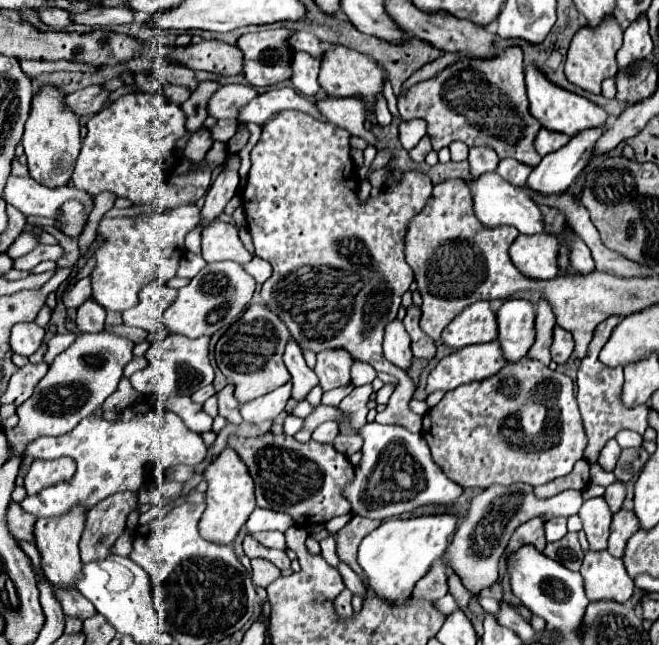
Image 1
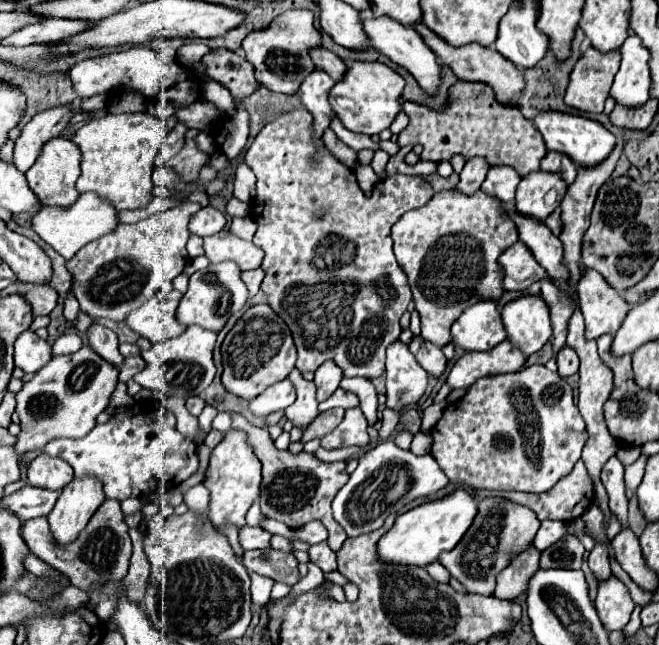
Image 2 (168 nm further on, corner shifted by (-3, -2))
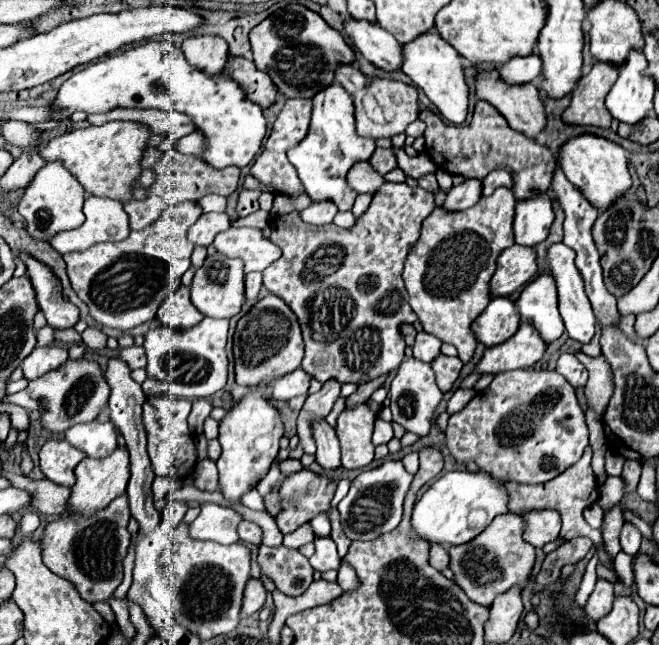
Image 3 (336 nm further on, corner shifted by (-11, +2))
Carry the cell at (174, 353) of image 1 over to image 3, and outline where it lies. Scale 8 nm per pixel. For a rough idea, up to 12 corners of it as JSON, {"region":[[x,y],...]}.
{"region":[[228,318],[144,336],[146,372],[186,398],[226,386]]}

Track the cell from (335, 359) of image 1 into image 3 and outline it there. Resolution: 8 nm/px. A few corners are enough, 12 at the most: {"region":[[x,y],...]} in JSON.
{"region":[[328,380],[298,416],[304,454],[316,452],[312,424],[328,416],[340,384]]}

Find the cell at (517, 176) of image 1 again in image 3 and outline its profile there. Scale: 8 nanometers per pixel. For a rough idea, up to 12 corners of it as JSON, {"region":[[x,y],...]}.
{"region":[[492,170],[482,180],[482,196],[490,196],[496,188],[512,188],[512,174]]}

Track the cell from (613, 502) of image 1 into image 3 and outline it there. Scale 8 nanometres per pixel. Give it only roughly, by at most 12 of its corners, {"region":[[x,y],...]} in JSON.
{"region":[[623,550],[614,570],[625,587],[633,584],[632,557]]}

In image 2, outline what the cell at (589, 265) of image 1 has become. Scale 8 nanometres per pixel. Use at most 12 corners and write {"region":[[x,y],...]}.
{"region":[[600,272],[578,282],[586,336],[616,334],[630,304]]}

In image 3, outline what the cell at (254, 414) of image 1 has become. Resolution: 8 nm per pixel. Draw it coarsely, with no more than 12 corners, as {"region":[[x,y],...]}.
{"region":[[302,368],[276,378],[272,394],[284,402],[308,392],[310,378]]}

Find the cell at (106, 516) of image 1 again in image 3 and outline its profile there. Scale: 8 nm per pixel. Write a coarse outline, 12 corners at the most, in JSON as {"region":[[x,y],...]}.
{"region":[[128,496],[44,530],[44,564],[106,602],[128,554]]}

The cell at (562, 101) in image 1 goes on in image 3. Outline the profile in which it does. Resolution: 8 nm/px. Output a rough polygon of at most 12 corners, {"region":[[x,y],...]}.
{"region":[[584,134],[560,148],[564,176],[598,210],[632,186],[624,148]]}

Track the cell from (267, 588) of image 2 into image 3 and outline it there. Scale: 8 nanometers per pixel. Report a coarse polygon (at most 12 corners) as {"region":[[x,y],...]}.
{"region":[[250,578],[244,588],[240,616],[262,610],[266,600],[260,580]]}

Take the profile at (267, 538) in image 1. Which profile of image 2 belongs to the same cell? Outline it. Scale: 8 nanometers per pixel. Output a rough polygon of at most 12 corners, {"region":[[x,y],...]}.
{"region":[[252,526],[240,528],[244,550],[270,548],[272,534]]}

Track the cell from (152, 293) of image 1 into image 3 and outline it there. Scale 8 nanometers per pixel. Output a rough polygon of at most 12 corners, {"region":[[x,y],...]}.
{"region":[[180,286],[162,302],[158,318],[172,328],[192,328],[204,318]]}

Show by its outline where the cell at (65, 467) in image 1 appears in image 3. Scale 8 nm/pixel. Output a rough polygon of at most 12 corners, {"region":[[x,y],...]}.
{"region":[[66,440],[40,448],[40,470],[56,484],[72,486],[84,452]]}

